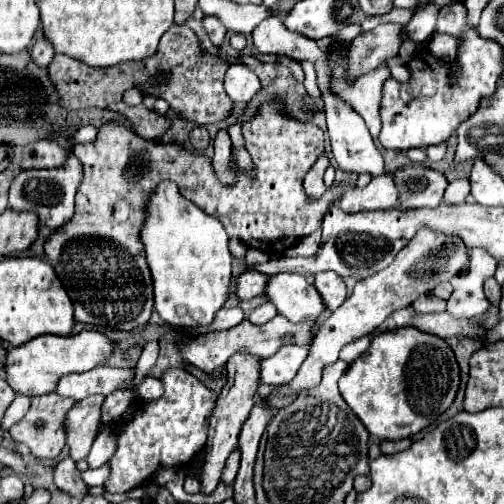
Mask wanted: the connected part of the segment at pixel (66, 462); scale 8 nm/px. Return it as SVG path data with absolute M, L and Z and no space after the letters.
M66 457L54 465L54 483L58 485L58 489L68 491L70 495L74 495L78 499L84 499L84 495L86 495L86 483L82 481L80 471L70 457Z

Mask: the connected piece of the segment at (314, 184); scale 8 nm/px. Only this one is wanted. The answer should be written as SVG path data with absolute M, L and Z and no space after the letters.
M322 155L314 165L312 165L312 169L308 171L308 175L304 177L304 191L306 191L306 195L310 197L310 199L320 199L320 195L324 195L324 191L326 191L326 185L324 185L324 181L322 181L322 175L324 175L324 171L328 169L328 157L326 155Z

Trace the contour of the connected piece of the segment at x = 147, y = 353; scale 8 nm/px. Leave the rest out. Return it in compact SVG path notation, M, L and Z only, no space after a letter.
M148 342L141 353L136 366L135 378L133 381L133 389L137 388L142 380L149 374L151 368L157 361L159 356L159 342Z

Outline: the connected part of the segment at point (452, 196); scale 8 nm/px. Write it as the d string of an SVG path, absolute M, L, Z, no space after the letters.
M456 179L456 181L450 181L446 191L444 191L444 199L442 203L444 205L460 205L466 201L470 193L470 181L468 179Z

